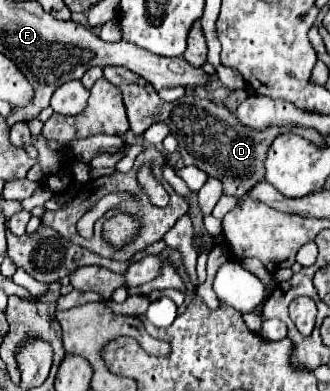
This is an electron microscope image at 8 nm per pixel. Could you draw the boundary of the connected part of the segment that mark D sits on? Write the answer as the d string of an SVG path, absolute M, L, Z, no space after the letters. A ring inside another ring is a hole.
M105 67L105 79L117 85L123 91L123 101L127 107L131 131L135 135L143 135L147 127L153 123L167 123L175 139L179 141L179 153L185 165L195 165L207 173L207 177L215 177L223 183L223 194L233 197L245 197L247 189L253 189L257 181L265 179L263 161L271 141L277 135L287 133L285 127L269 127L269 129L247 129L239 125L239 119L219 103L209 99L199 99L195 95L185 95L173 103L163 101L155 87L139 77L137 73L123 67Z

